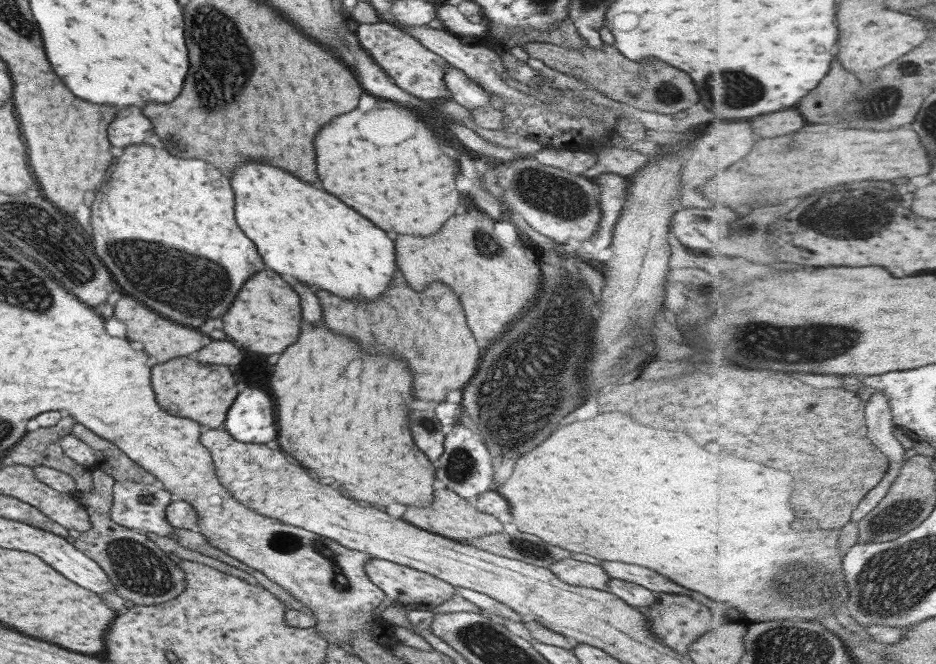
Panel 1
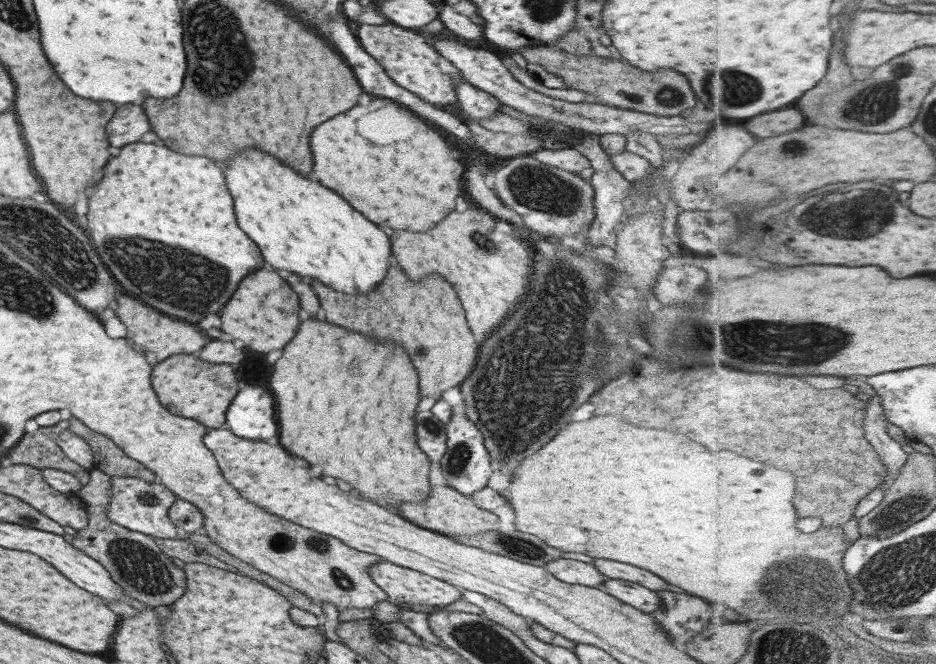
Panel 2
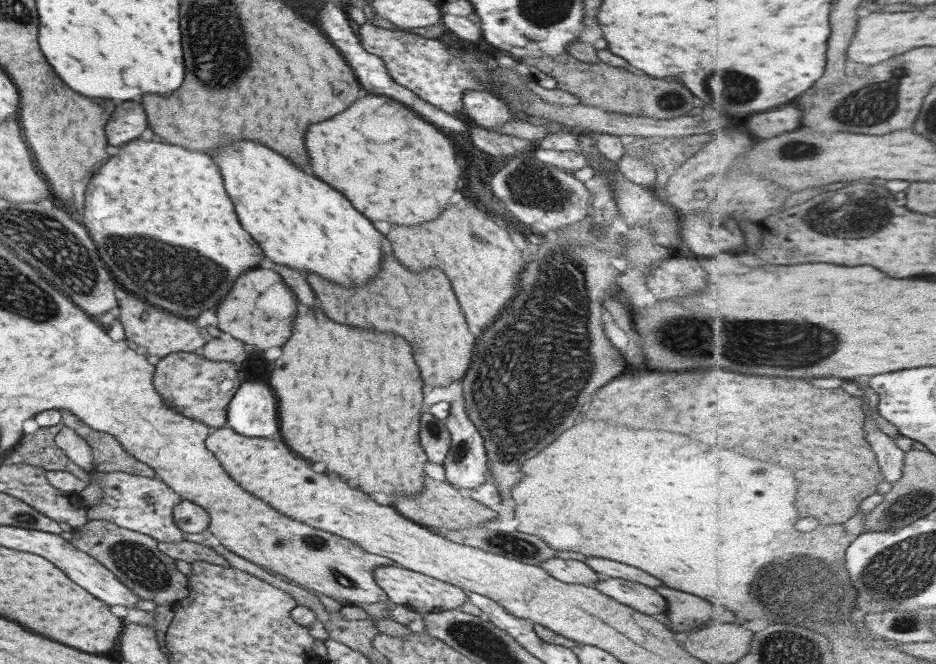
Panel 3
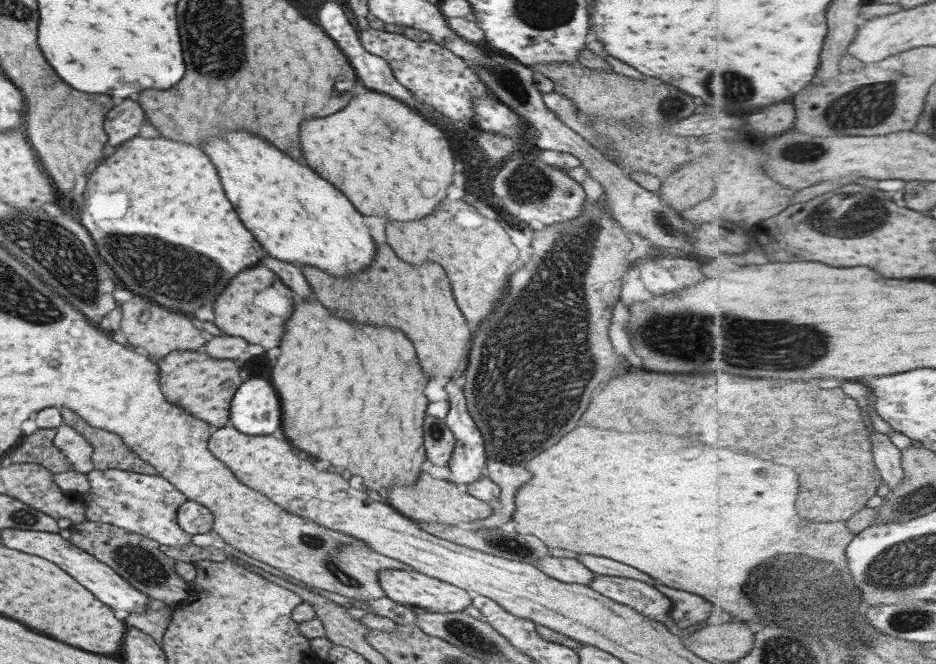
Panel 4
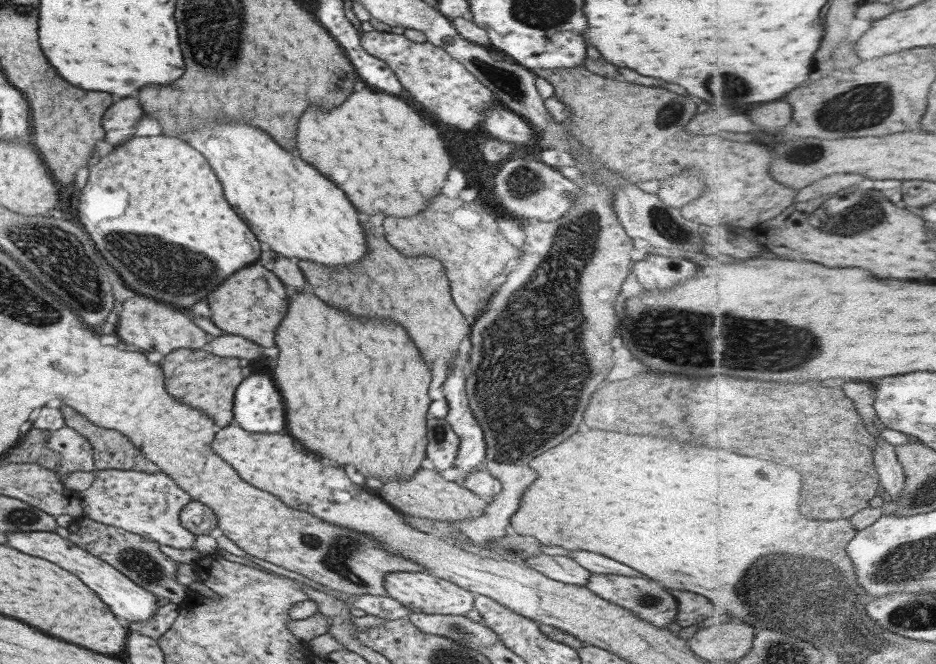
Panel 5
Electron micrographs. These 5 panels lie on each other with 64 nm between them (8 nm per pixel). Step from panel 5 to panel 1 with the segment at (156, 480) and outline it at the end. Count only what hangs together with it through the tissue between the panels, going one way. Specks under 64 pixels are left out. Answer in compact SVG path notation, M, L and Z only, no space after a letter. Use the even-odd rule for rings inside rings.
M114 481L110 519L115 524L134 531L153 532L153 534L158 534L159 536L171 537L173 527L166 521L166 506L172 500L172 494L169 494L158 483L145 484L133 481Z

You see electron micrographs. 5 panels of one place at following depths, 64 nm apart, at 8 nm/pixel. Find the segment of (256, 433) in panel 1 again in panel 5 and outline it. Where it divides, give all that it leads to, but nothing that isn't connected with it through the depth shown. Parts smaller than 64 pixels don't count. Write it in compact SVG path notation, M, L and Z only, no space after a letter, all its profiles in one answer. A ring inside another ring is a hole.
M251 374L236 386L233 422L245 431L277 432L285 428L281 396L269 376Z

